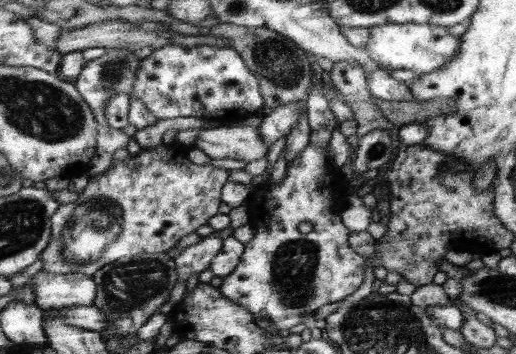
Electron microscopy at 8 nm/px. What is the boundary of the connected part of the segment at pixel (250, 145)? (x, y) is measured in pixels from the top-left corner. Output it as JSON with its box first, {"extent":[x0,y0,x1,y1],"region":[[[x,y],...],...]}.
{"extent":[194,126,268,163],"region":[[[206,126],[200,129],[194,148],[212,159],[235,159],[247,163],[266,158],[268,147],[261,132],[252,126]]]}

